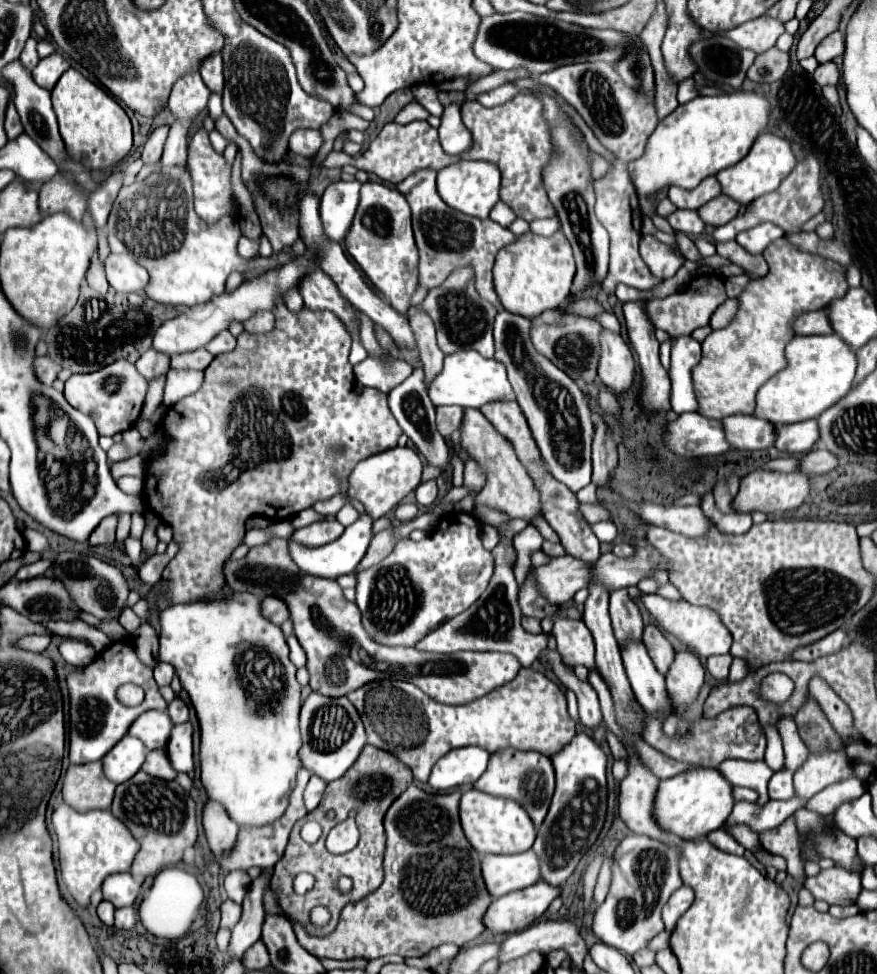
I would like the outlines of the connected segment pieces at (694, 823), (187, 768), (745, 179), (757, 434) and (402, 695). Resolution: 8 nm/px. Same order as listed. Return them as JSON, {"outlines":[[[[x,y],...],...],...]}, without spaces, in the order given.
{"outlines":[[[[696,767],[680,775],[664,779],[656,793],[656,821],[666,831],[676,833],[682,839],[704,837],[710,831],[720,829],[734,809],[734,795],[730,781],[716,767]]],[[[182,723],[172,729],[170,741],[168,741],[168,757],[172,767],[178,773],[190,773],[194,769],[192,759],[192,723]]],[[[762,133],[754,141],[750,153],[742,161],[738,161],[732,167],[722,169],[716,177],[718,177],[720,185],[722,185],[722,191],[728,197],[732,197],[734,201],[738,201],[740,205],[748,205],[754,199],[758,199],[760,195],[776,191],[776,187],[794,171],[794,167],[796,167],[796,157],[792,153],[790,143],[786,139],[782,139],[782,137],[778,137],[778,135]]],[[[732,415],[724,421],[724,431],[728,437],[728,443],[734,449],[742,451],[756,451],[756,449],[768,449],[776,441],[776,429],[770,421],[758,419],[756,415]]],[[[520,669],[514,681],[456,707],[430,699],[408,681],[368,683],[348,693],[348,699],[364,721],[368,743],[398,755],[422,783],[428,781],[436,761],[458,747],[476,745],[490,753],[514,747],[518,751],[532,749],[552,757],[576,735],[574,721],[566,711],[564,691],[534,669]]]]}

